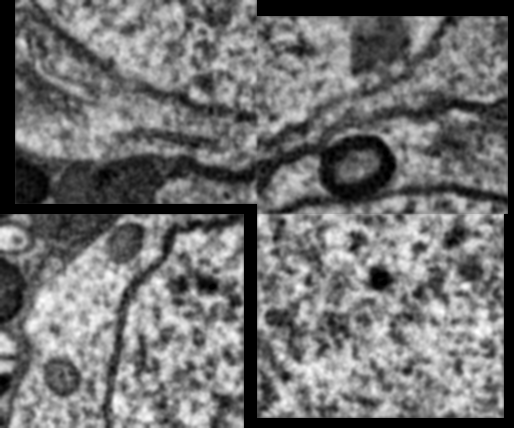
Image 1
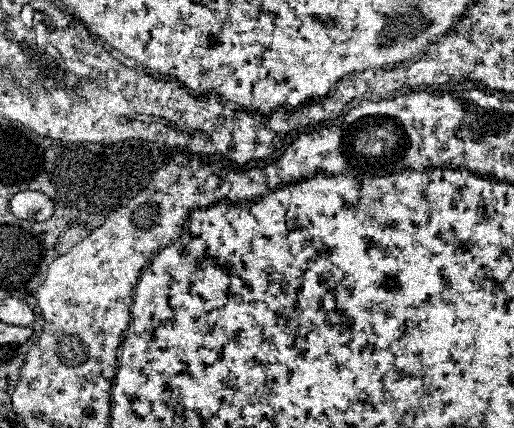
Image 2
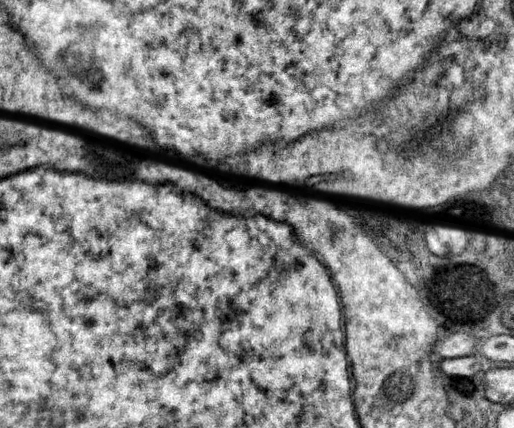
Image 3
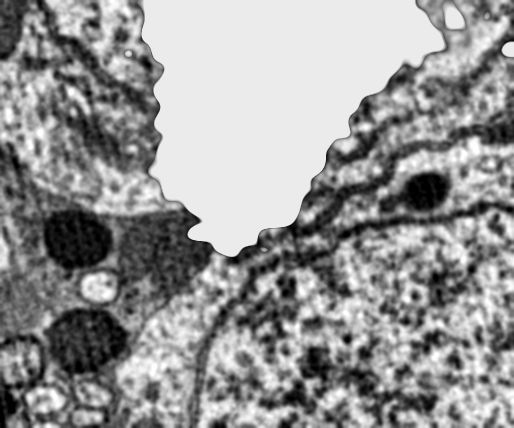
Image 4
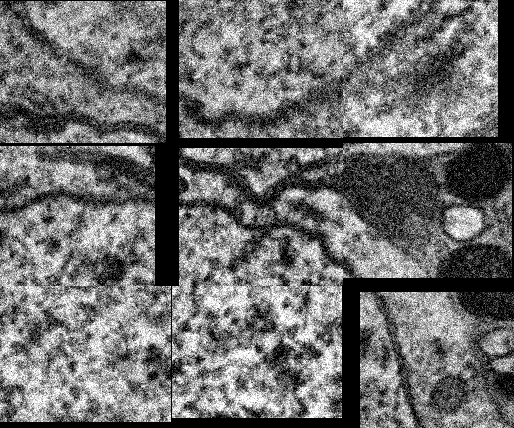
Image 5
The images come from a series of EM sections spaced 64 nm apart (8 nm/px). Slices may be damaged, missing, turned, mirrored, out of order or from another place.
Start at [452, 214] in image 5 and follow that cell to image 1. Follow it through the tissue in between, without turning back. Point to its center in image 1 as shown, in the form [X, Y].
[9, 239]

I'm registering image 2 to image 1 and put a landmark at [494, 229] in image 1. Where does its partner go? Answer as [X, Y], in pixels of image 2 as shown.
[507, 241]

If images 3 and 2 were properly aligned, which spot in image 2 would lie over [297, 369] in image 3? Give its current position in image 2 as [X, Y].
[175, 341]

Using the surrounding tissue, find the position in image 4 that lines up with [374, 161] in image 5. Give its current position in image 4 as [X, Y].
[183, 215]

